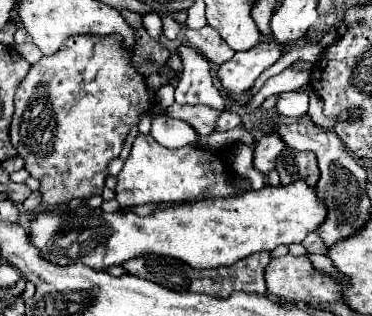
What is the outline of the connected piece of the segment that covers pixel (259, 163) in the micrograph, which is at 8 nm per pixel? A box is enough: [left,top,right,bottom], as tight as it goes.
[250,129,285,175]

